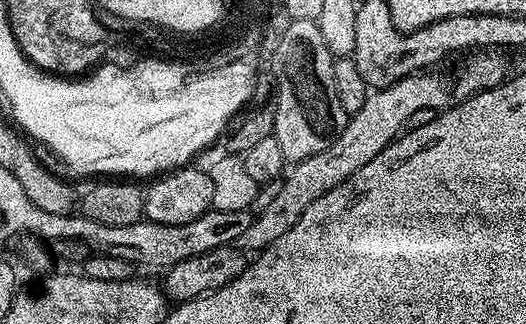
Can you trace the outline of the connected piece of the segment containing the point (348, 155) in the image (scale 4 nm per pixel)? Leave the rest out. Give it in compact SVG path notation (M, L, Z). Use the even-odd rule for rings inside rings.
M476 52L465 58L468 59L449 74L421 72L398 80L381 90L372 90L366 104L362 104L358 112L351 114L338 140L334 140L330 148L318 152L318 156L310 156L295 163L291 167L292 171L289 169L283 175L283 183L275 201L267 206L266 212L253 217L250 228L246 228L242 236L238 236L235 245L244 252L259 252L274 244L274 240L278 240L282 232L290 232L290 228L294 228L298 216L302 216L302 212L306 212L306 208L310 208L310 204L314 204L318 196L326 196L330 188L338 188L342 180L354 176L354 172L358 172L362 164L370 164L370 160L374 160L378 152L382 152L390 143L396 141L415 111L434 108L443 112L450 106L457 106L466 101L467 98L473 98L475 94L500 86L509 77L508 62L504 59L507 57L503 53Z

